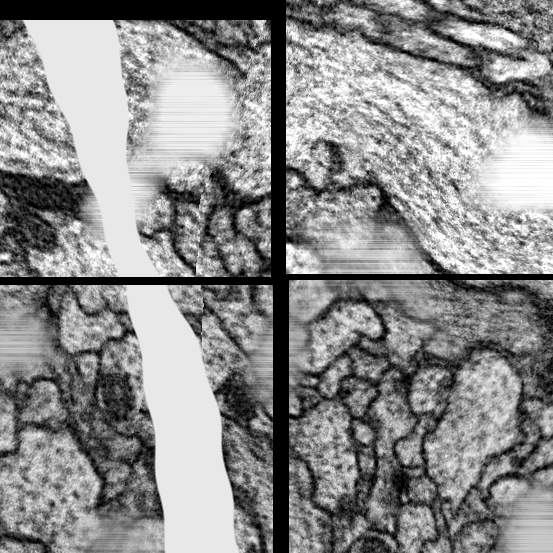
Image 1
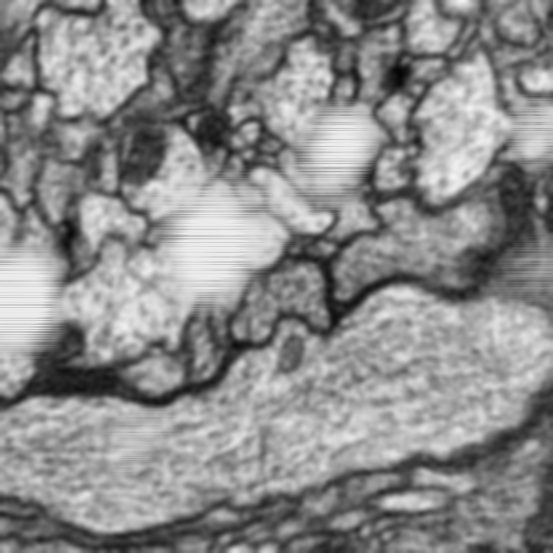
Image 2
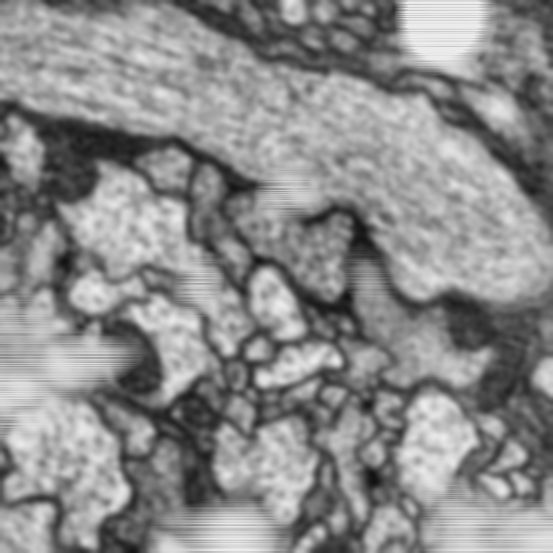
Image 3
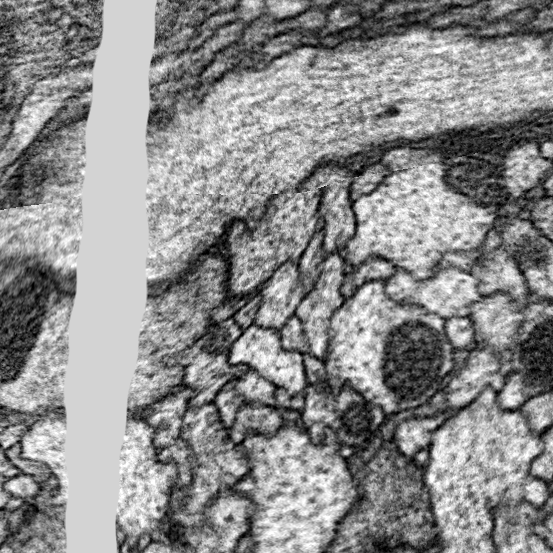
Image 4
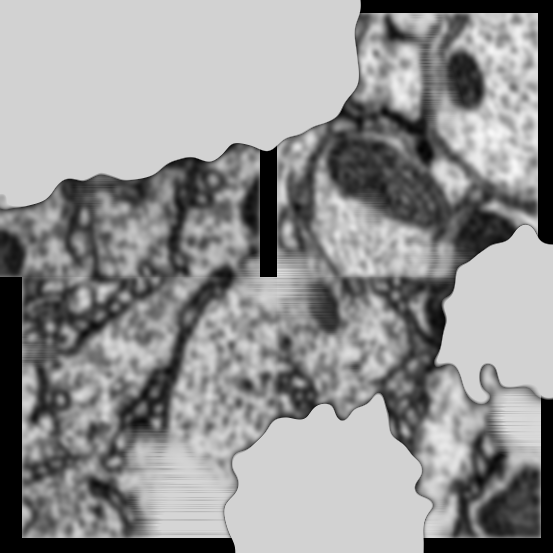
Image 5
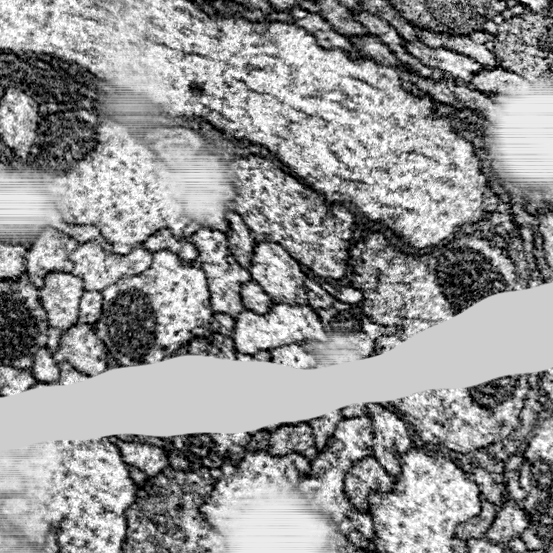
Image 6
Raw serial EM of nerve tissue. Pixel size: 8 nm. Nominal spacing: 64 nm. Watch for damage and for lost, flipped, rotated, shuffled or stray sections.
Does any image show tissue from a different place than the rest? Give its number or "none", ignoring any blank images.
5

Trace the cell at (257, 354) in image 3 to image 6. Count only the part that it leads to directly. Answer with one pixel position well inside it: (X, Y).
(255, 299)

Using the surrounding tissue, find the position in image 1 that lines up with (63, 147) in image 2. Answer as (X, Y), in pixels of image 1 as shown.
(39, 395)

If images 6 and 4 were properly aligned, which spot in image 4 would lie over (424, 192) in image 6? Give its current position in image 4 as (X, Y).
(155, 216)

